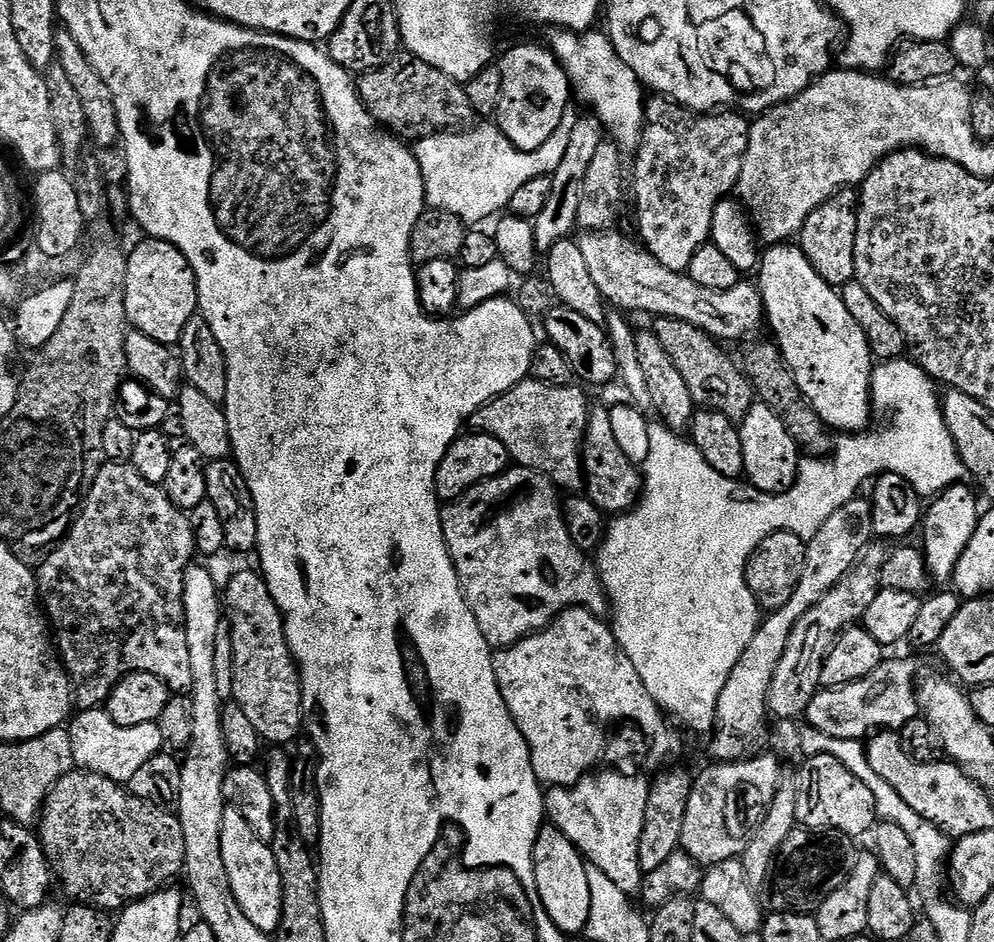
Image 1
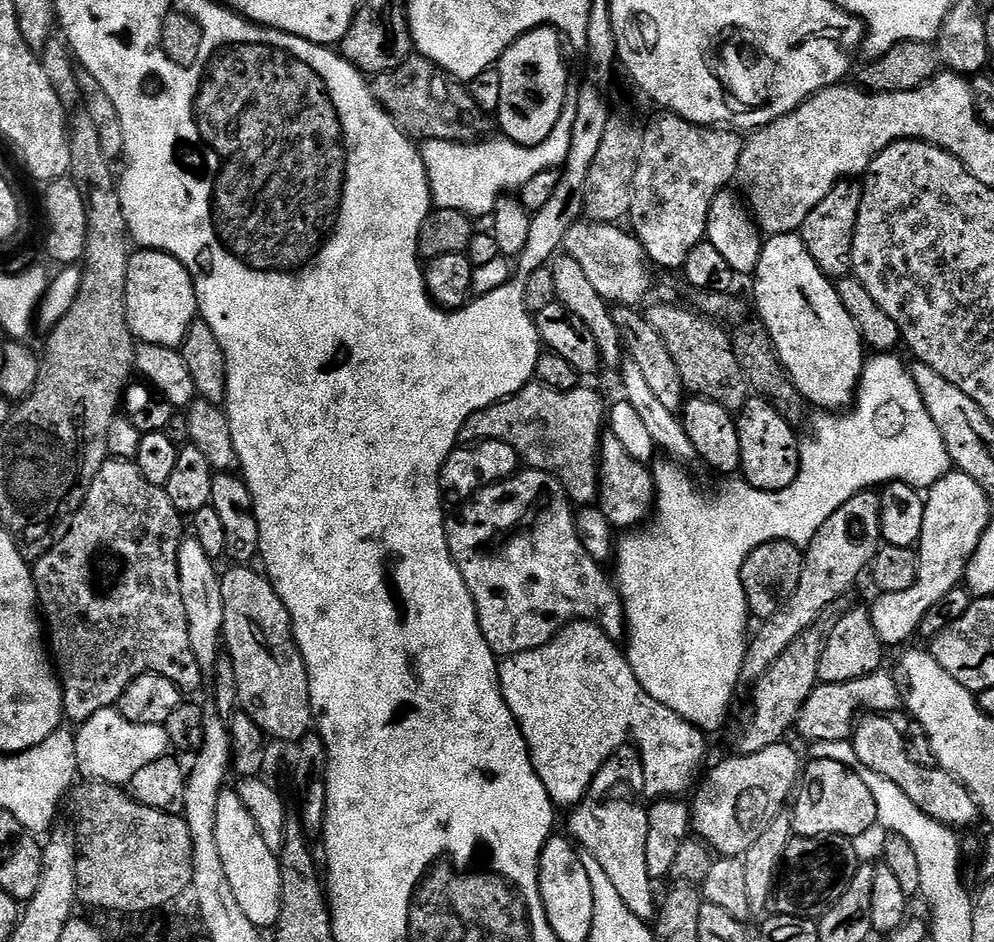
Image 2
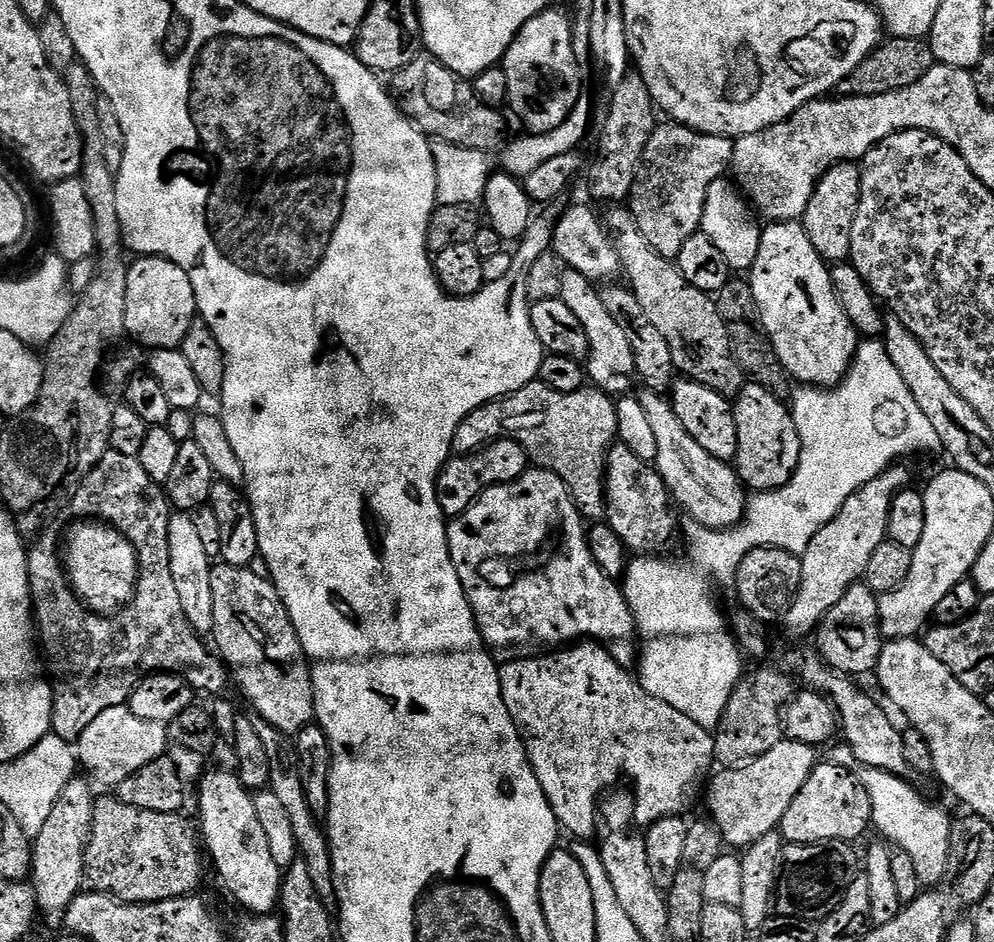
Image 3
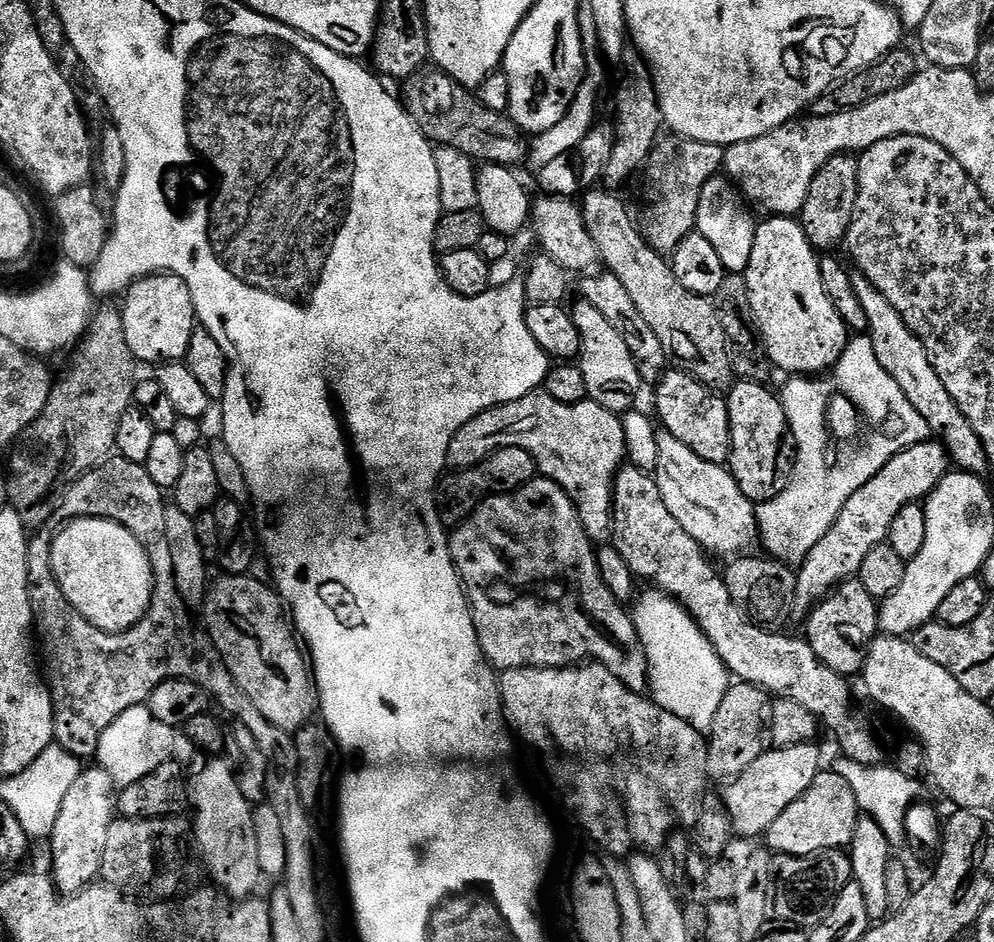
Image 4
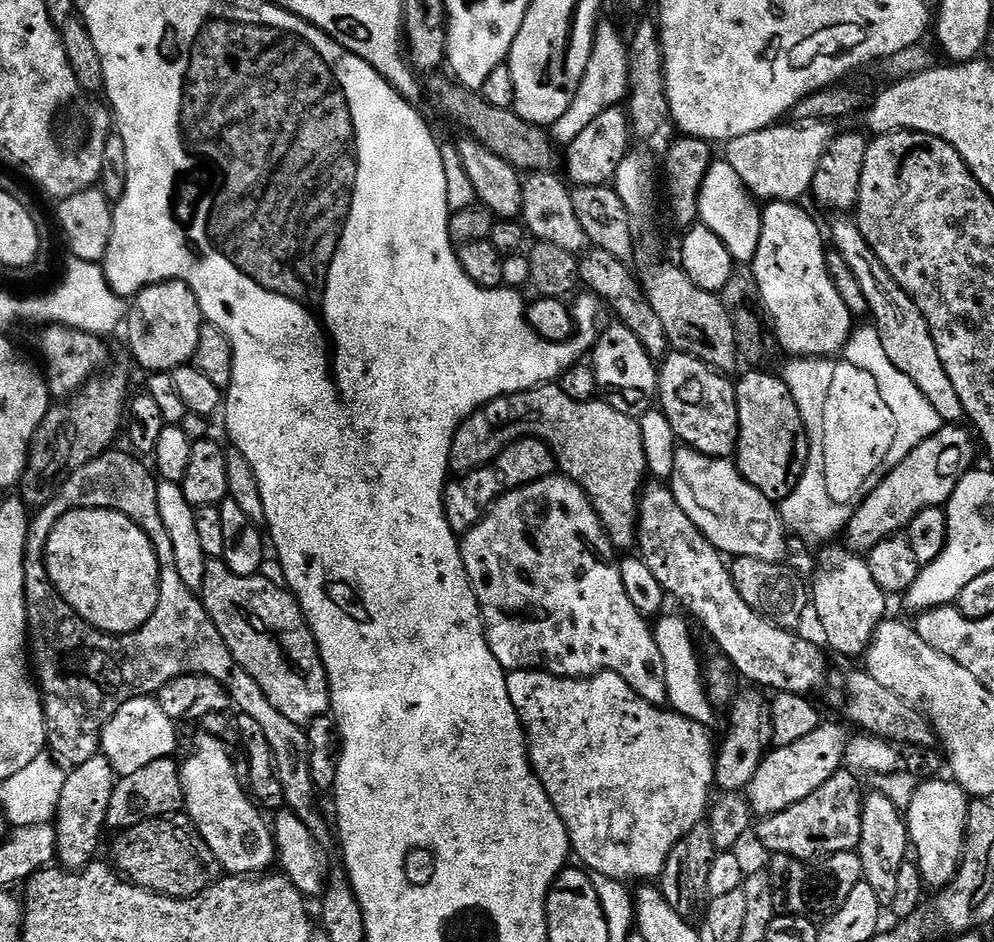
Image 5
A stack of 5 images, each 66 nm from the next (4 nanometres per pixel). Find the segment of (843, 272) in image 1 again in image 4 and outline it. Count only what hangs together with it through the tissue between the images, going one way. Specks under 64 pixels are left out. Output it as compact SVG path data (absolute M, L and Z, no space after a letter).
M841 154L830 158L818 170L818 174L810 182L810 194L806 194L806 202L798 214L806 238L817 253L828 254L840 243L848 240L848 231L854 218L854 210L858 202L858 174L860 166L857 157L852 154Z

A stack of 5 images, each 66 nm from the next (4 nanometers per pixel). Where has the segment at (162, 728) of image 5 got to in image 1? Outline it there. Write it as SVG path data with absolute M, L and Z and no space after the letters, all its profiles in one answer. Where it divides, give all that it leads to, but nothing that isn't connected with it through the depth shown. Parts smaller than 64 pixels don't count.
M103 707L85 708L75 713L70 724L72 762L79 771L102 774L115 784L127 785L135 772L165 747L159 723L146 726L118 726Z

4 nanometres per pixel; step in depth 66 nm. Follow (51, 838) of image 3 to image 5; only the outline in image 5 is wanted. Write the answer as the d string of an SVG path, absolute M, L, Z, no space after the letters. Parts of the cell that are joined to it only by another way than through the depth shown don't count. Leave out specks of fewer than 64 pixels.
M97 754L71 769L64 777L62 798L56 807L54 827L56 830L56 860L59 867L65 870L83 870L87 864L97 859L96 851L100 848L100 831L106 828L106 810L110 806L110 794L114 794L117 775L104 755Z

